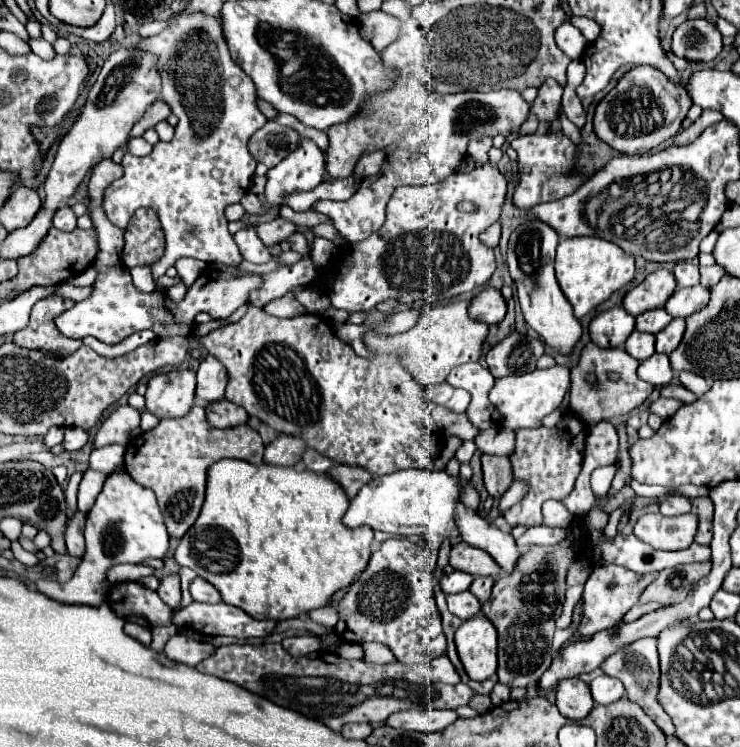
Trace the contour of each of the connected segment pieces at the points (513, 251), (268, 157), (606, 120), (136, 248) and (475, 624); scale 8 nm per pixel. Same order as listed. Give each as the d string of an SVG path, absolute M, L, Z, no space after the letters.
M523 221L509 237L507 265L523 311L523 319L537 331L537 335L545 341L547 347L551 347L561 355L571 355L573 347L581 339L583 329L579 319L573 317L573 309L565 299L565 295L561 293L561 287L555 279L553 261L557 245L559 235L549 225L541 221Z
M267 121L249 141L249 151L255 157L255 161L265 163L269 169L283 161L293 149L297 149L301 143L301 137L297 131L283 127L275 121Z
M641 65L625 73L619 83L603 97L595 109L593 125L597 137L611 145L615 151L641 155L675 137L691 105L693 101L689 101L689 93L681 85L673 85L659 69Z
M137 209L125 229L125 265L153 265L165 251L165 237L157 213Z
M479 613L463 621L455 633L457 653L467 675L475 681L485 681L497 671L497 631L491 621Z

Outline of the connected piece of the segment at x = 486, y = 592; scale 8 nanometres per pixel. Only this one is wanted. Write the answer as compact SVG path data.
M475 577L475 581L473 581L473 585L469 587L469 591L471 591L481 603L485 603L485 601L489 599L489 595L491 595L493 585L495 585L495 579L493 579L493 577Z

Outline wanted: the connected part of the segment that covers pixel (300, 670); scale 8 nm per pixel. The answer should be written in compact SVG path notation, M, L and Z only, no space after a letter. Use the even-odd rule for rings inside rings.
M281 643L217 647L211 657L197 665L197 671L231 681L281 707L295 709L309 719L321 721L333 731L341 731L341 727L347 723L383 725L389 715L407 709L457 709L467 705L475 693L465 683L443 685L427 681L425 699L425 679L399 661L371 665L367 661L341 659L331 651L315 651L305 657L291 657L281 647Z

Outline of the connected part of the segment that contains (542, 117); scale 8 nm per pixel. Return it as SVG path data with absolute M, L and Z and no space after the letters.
M547 79L539 87L537 99L531 103L531 113L537 115L539 121L557 123L561 115L561 95L563 95L563 87L557 81Z

